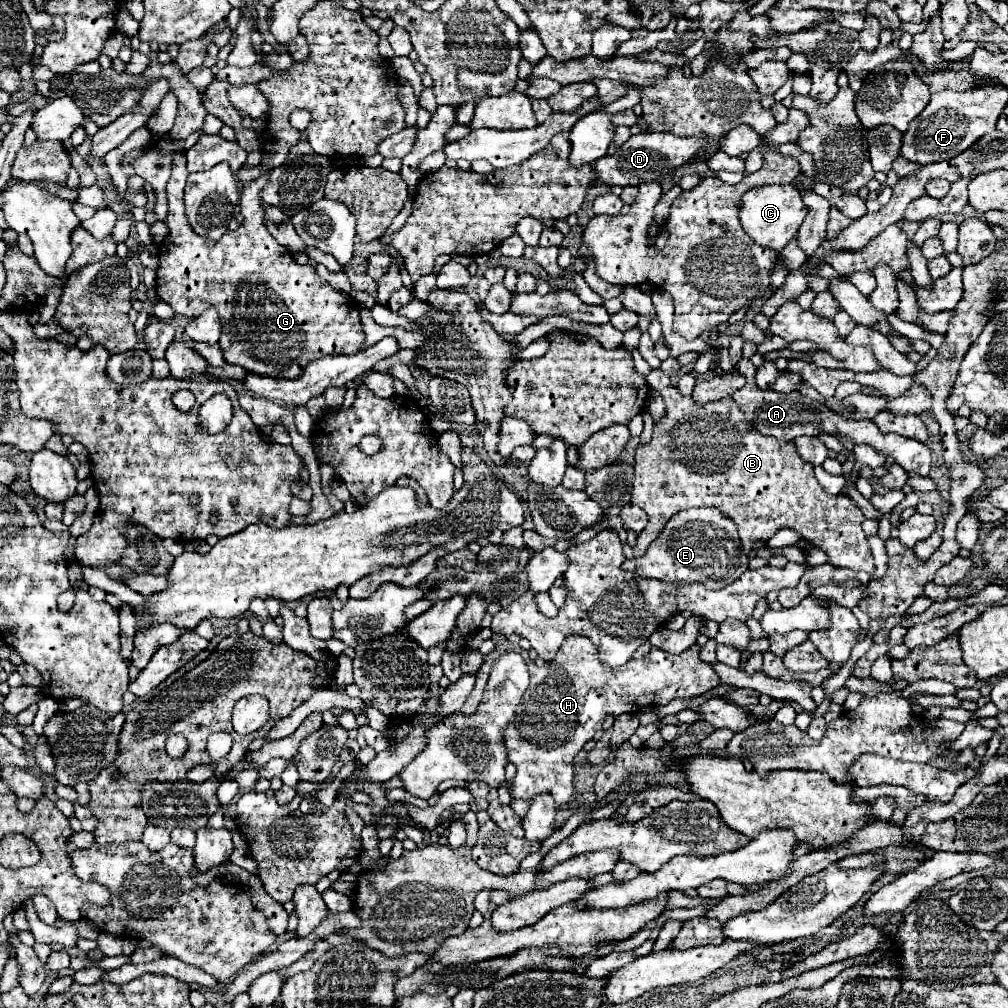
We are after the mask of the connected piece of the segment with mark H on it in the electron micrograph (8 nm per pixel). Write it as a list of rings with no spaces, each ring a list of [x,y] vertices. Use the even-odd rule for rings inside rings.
[[[566,637],[556,657],[544,667],[538,667],[532,659],[528,659],[526,651],[520,645],[504,641],[496,645],[496,649],[484,659],[484,665],[476,675],[476,685],[462,705],[462,713],[476,713],[478,699],[482,699],[482,691],[486,687],[494,659],[504,655],[506,651],[522,653],[530,671],[530,685],[514,715],[514,721],[506,727],[504,733],[508,759],[516,765],[510,795],[514,799],[532,799],[534,795],[548,791],[554,795],[558,807],[568,803],[572,795],[574,755],[582,749],[586,741],[594,737],[596,731],[602,729],[606,715],[618,717],[624,713],[638,713],[642,707],[648,705],[664,705],[676,695],[696,697],[720,685],[714,669],[708,663],[700,661],[698,645],[692,645],[680,655],[664,653],[662,649],[652,647],[646,657],[630,659],[626,665],[612,669],[600,663],[600,659],[596,657],[596,645],[592,645],[588,637]]]

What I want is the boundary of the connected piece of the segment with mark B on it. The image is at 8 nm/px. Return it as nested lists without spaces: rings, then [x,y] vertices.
[[[680,395],[680,399],[664,401],[666,413],[654,425],[652,441],[638,445],[636,463],[633,464],[632,503],[648,513],[648,525],[644,531],[638,533],[636,545],[632,547],[634,557],[644,555],[648,545],[658,537],[664,523],[674,513],[692,507],[718,507],[726,517],[736,523],[742,551],[746,555],[752,551],[756,539],[770,539],[778,529],[790,527],[798,531],[804,539],[812,541],[814,547],[822,549],[832,565],[874,573],[874,559],[866,535],[860,527],[860,523],[864,521],[862,511],[848,497],[832,497],[820,487],[814,477],[812,463],[806,463],[798,455],[794,441],[780,441],[774,437],[760,435],[760,431],[752,429],[752,425],[744,421],[744,413],[740,413],[740,407],[736,407],[736,401],[732,401],[732,397],[724,397],[706,405],[696,403],[690,395]]]

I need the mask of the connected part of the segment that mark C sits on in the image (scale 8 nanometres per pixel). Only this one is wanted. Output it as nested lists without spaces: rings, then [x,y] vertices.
[[[766,185],[766,187],[754,187],[748,193],[744,193],[740,201],[740,223],[744,231],[754,239],[756,245],[768,247],[776,253],[780,253],[798,233],[798,227],[802,225],[804,217],[808,215],[808,207],[802,203],[800,191],[796,185]]]

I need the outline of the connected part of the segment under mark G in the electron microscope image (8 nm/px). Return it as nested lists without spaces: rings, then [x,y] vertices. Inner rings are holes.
[[[174,157],[172,177],[168,181],[168,217],[166,225],[170,229],[168,237],[158,249],[160,267],[156,271],[156,293],[162,301],[166,301],[174,313],[196,317],[208,305],[214,305],[220,313],[222,321],[222,337],[220,347],[224,351],[224,359],[230,365],[244,367],[248,373],[270,375],[296,379],[304,367],[318,359],[320,355],[353,355],[360,351],[365,342],[365,334],[360,327],[360,319],[356,313],[356,301],[348,293],[340,293],[332,289],[312,265],[298,265],[294,255],[288,253],[266,229],[264,225],[264,207],[260,201],[260,189],[268,183],[272,169],[264,169],[252,185],[244,185],[242,189],[242,215],[244,223],[236,231],[226,231],[218,241],[208,237],[200,237],[188,225],[188,215],[184,209],[184,187],[186,187],[186,157]]]

